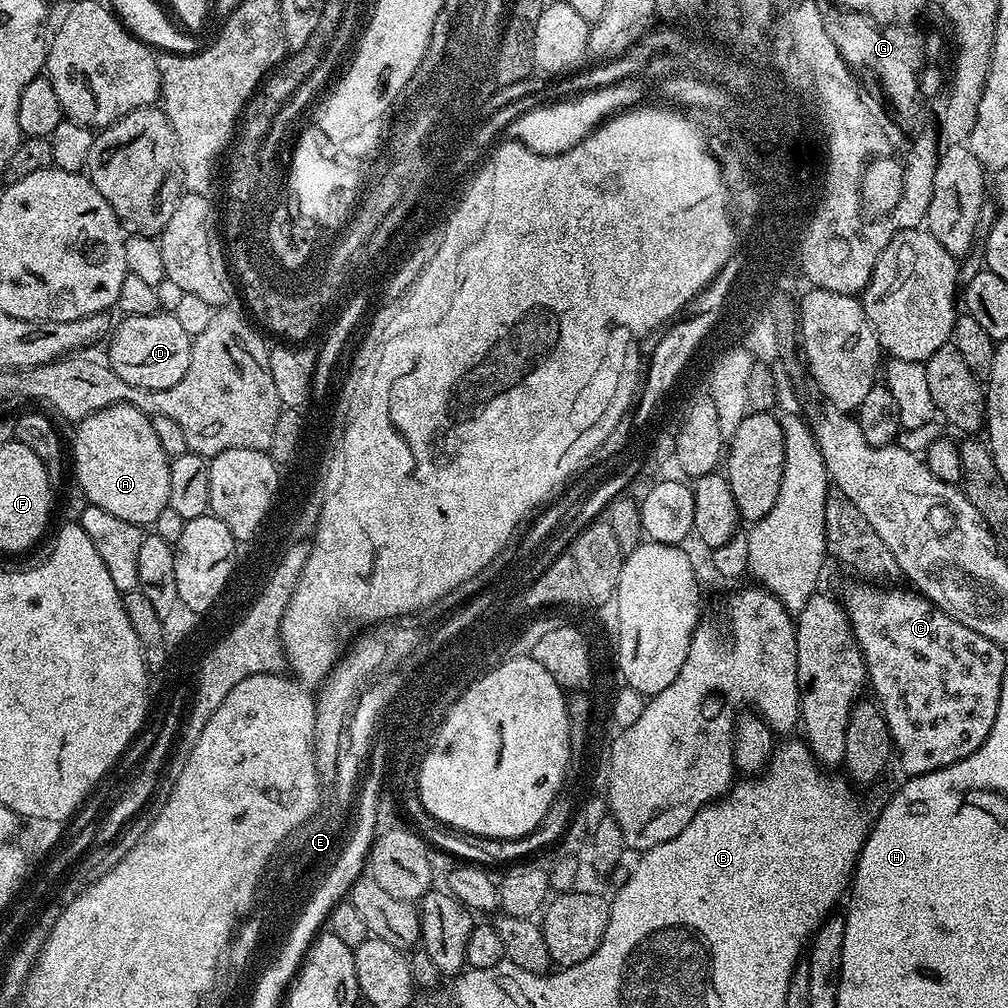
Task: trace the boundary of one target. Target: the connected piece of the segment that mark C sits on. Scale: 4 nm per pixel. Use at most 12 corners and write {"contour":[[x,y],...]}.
{"contour":[[911,587],[842,603],[905,777],[998,718],[1005,649]]}

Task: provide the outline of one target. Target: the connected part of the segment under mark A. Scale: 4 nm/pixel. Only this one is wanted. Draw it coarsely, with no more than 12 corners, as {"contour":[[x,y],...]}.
{"contour":[[115,404],[75,425],[61,519],[89,504],[151,526],[170,457],[152,417]]}

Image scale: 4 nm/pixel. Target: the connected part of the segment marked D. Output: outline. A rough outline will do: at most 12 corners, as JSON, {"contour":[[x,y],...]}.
{"contour":[[163,310],[124,316],[107,363],[130,386],[166,390],[193,337]]}

